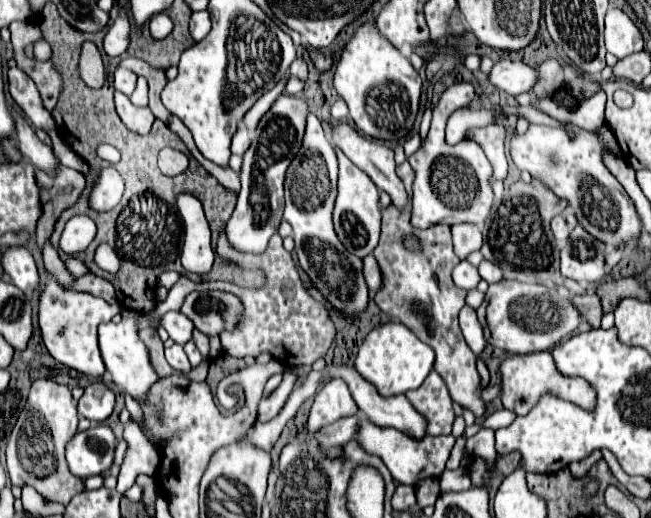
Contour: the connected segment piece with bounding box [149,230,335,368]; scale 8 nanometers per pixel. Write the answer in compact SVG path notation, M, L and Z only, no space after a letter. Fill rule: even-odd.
M221 230L217 240L217 254L221 254L227 263L237 264L241 268L263 268L267 276L265 286L259 290L251 290L251 288L239 288L231 282L191 282L187 276L181 276L181 280L169 290L167 300L157 304L157 308L149 316L163 316L167 310L177 310L179 304L183 304L185 300L183 296L187 296L193 290L223 290L223 292L235 294L245 308L245 320L241 320L241 326L221 332L221 344L225 354L235 358L241 358L241 356L257 358L259 354L269 352L283 366L291 368L301 364L313 364L319 356L327 352L327 348L335 338L335 324L331 322L329 310L307 294L299 278L297 266L293 262L293 256L283 248L279 234L271 236L265 252L252 254L242 253L233 248L225 236L225 230Z

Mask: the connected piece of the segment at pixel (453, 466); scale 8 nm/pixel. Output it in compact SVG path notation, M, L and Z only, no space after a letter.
M459 436L457 442L455 442L455 446L453 446L453 450L451 450L451 456L449 456L449 460L447 460L447 468L449 468L449 470L457 470L457 468L459 468L461 458L463 458L463 454L461 454L463 448L465 448L465 436Z

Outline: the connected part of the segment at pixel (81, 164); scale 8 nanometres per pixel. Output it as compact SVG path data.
M51 130L49 136L51 136L51 140L53 140L55 156L59 158L59 162L61 162L63 166L73 168L73 170L77 170L77 172L81 172L81 174L89 174L91 166L89 166L81 156L77 156L77 154L75 154L75 152L61 140L61 136L57 134L57 130Z

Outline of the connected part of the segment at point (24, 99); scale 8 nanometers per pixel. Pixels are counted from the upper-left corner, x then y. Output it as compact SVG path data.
M17 66L9 68L9 92L35 128L41 128L41 130L55 128L51 112L47 112L41 104L41 96L37 92L35 82Z

